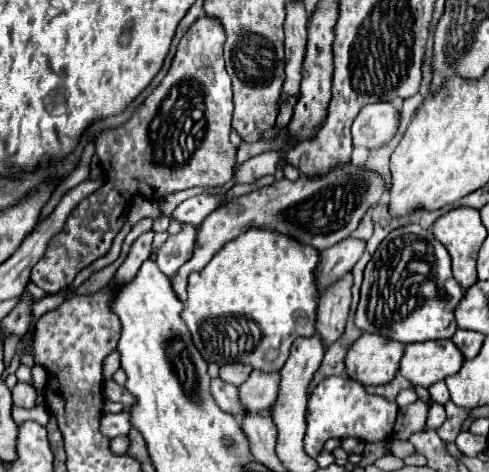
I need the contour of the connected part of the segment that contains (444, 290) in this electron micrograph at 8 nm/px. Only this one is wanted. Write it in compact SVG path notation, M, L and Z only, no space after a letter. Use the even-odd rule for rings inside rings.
M407 224L389 232L367 264L355 326L403 344L451 338L457 332L453 312L461 298L463 290L451 274L445 246L419 224ZM429 246L433 246L433 260L427 254Z

